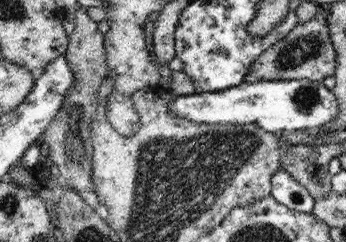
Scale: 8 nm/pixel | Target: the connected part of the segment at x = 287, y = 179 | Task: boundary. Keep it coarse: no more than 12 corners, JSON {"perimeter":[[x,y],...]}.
{"perimeter":[[275,172],[270,194],[279,204],[311,213],[315,199],[291,174]]}

